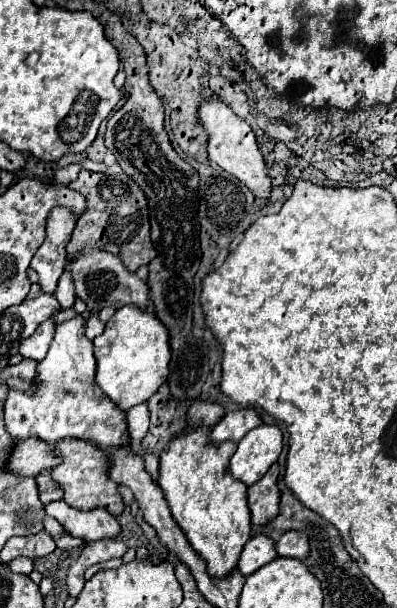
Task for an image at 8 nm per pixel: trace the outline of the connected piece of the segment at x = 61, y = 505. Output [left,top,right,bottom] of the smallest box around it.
[46,499,120,541]

